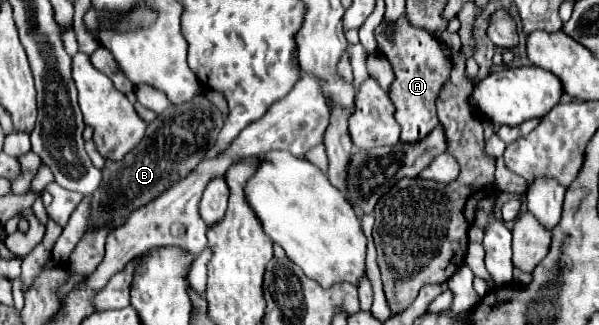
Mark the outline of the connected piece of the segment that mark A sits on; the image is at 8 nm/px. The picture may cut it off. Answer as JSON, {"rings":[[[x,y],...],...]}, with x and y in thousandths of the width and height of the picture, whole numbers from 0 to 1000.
{"rings":[[[638,62],[634,80],[624,92],[624,111],[628,111],[628,129],[631,129],[631,154],[648,178],[654,215],[658,215],[658,252],[648,277],[648,295],[661,332],[661,351],[658,363],[664,369],[664,382],[671,388],[671,412],[668,412],[668,431],[678,437],[678,443],[694,443],[694,431],[705,431],[711,425],[735,375],[731,375],[731,357],[728,357],[728,308],[745,258],[745,246],[751,240],[751,178],[741,166],[735,129],[718,111],[718,98],[711,98],[708,86],[691,86],[684,68],[674,62],[661,62],[661,68],[648,68],[648,62]]]}

